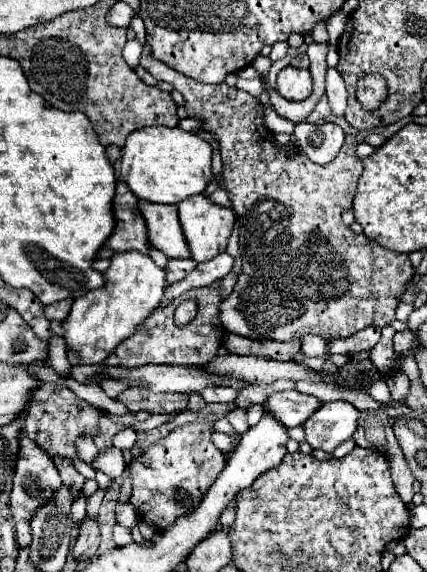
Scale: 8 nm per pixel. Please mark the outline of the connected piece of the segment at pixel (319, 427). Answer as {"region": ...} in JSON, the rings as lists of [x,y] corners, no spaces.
{"region":[[[323,402],[303,424],[305,430],[305,440],[309,442],[311,448],[319,448],[323,452],[333,452],[341,442],[349,440],[357,428],[357,418],[359,410],[351,406],[349,402]]]}

